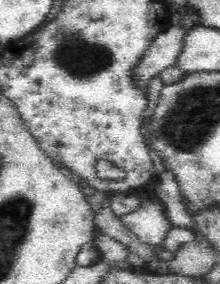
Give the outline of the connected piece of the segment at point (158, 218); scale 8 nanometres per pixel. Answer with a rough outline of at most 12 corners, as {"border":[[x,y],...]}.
{"border":[[156,185],[119,216],[141,242],[160,246],[172,224]]}

